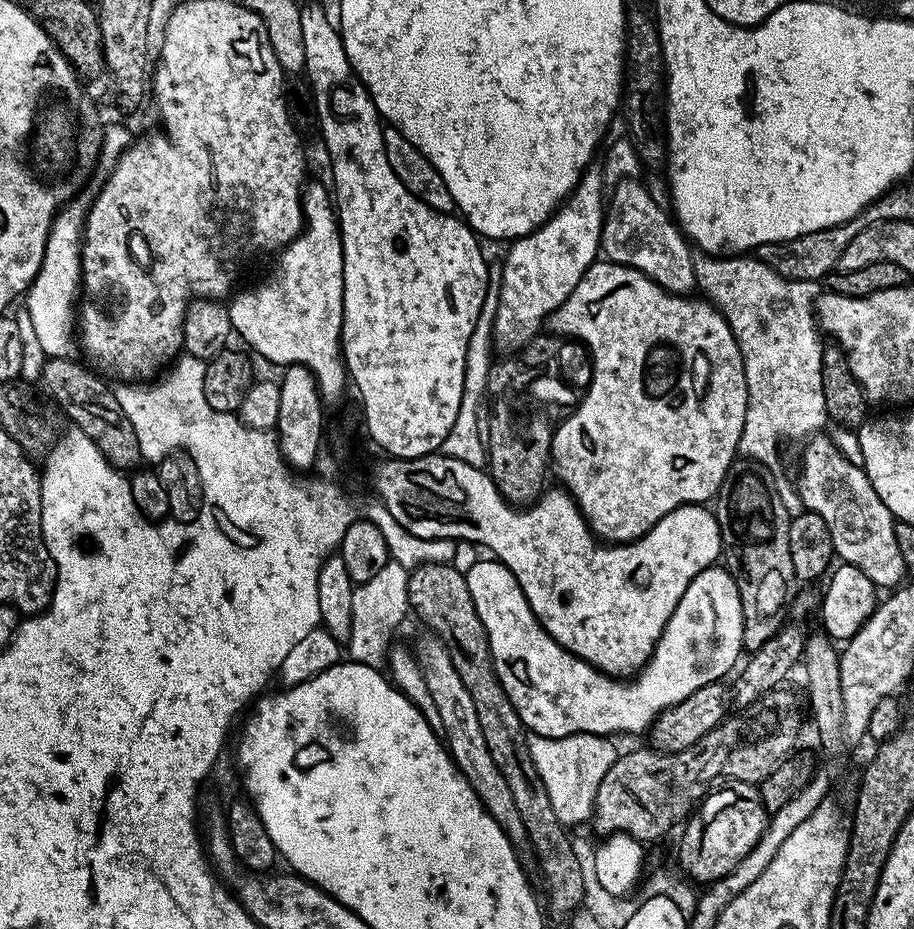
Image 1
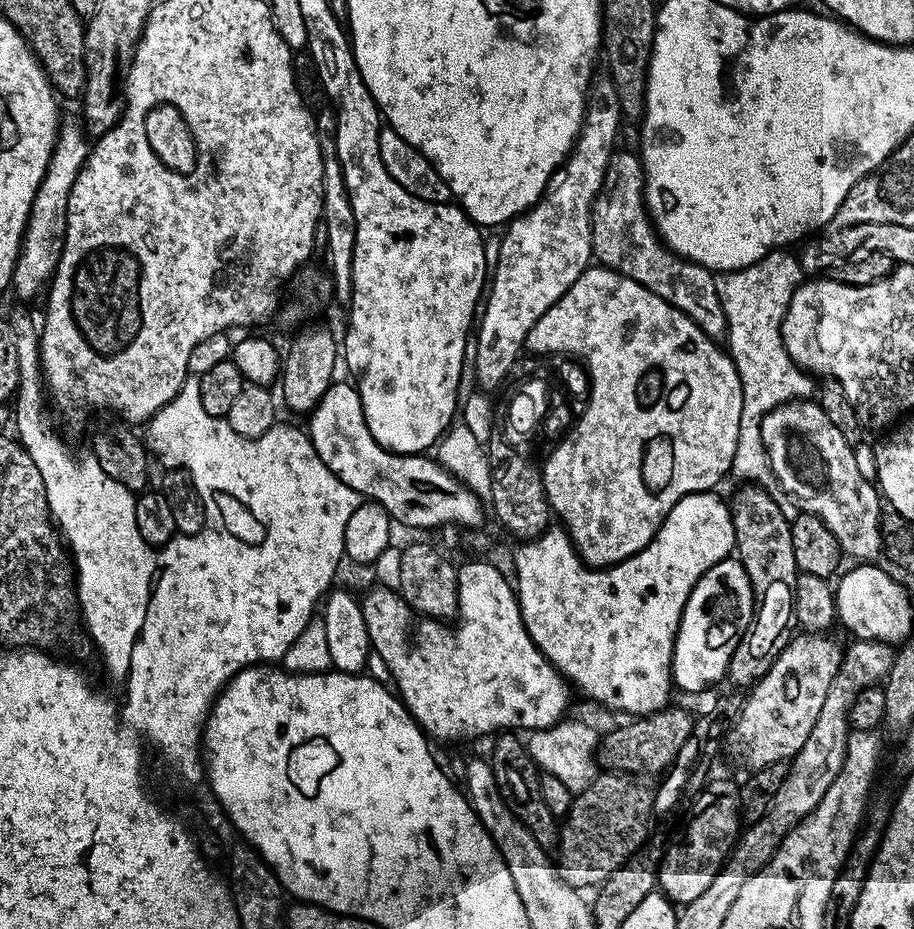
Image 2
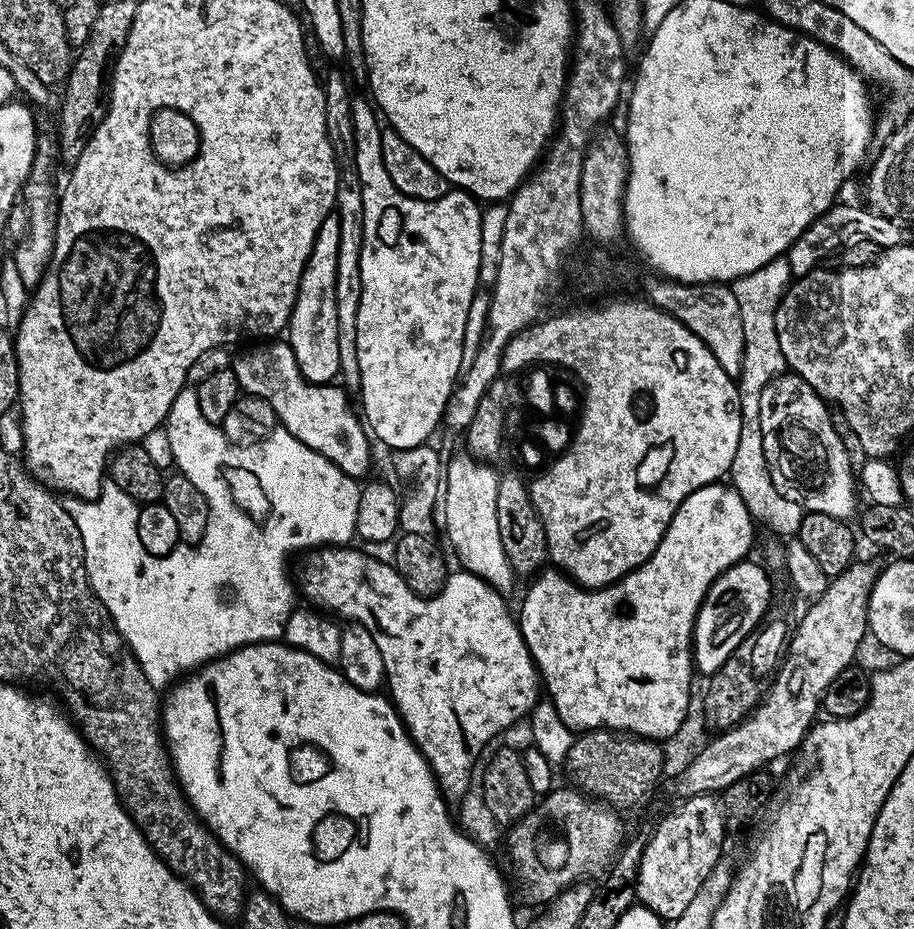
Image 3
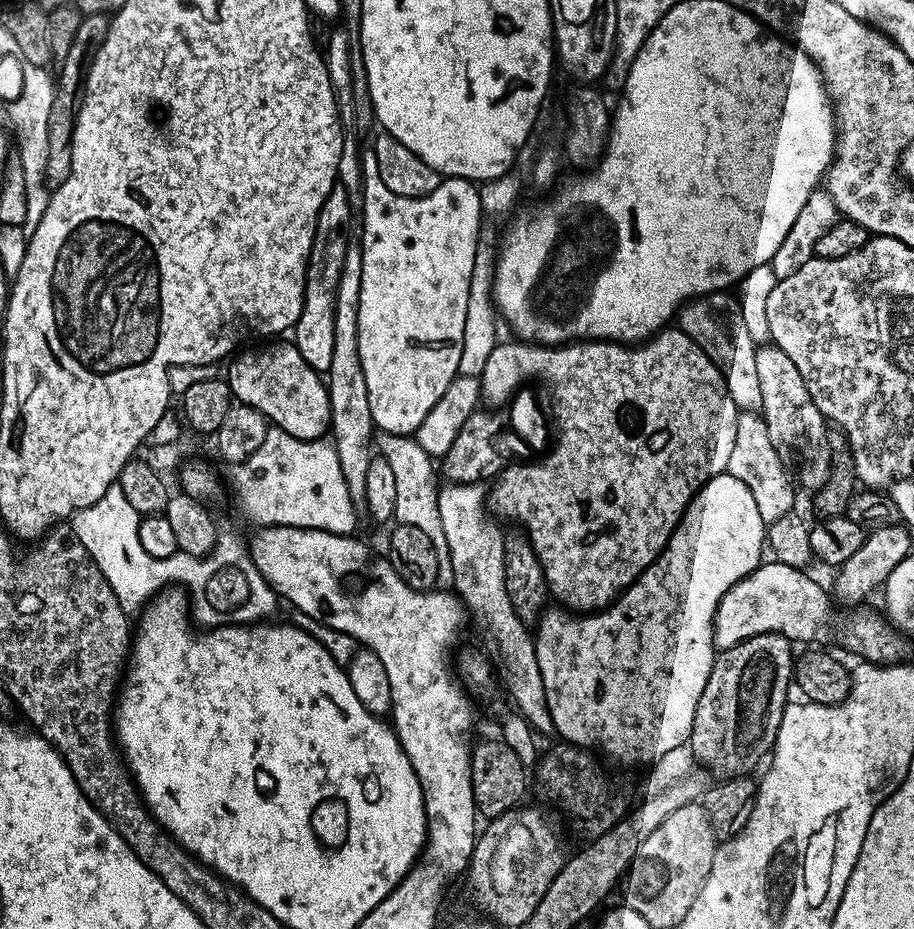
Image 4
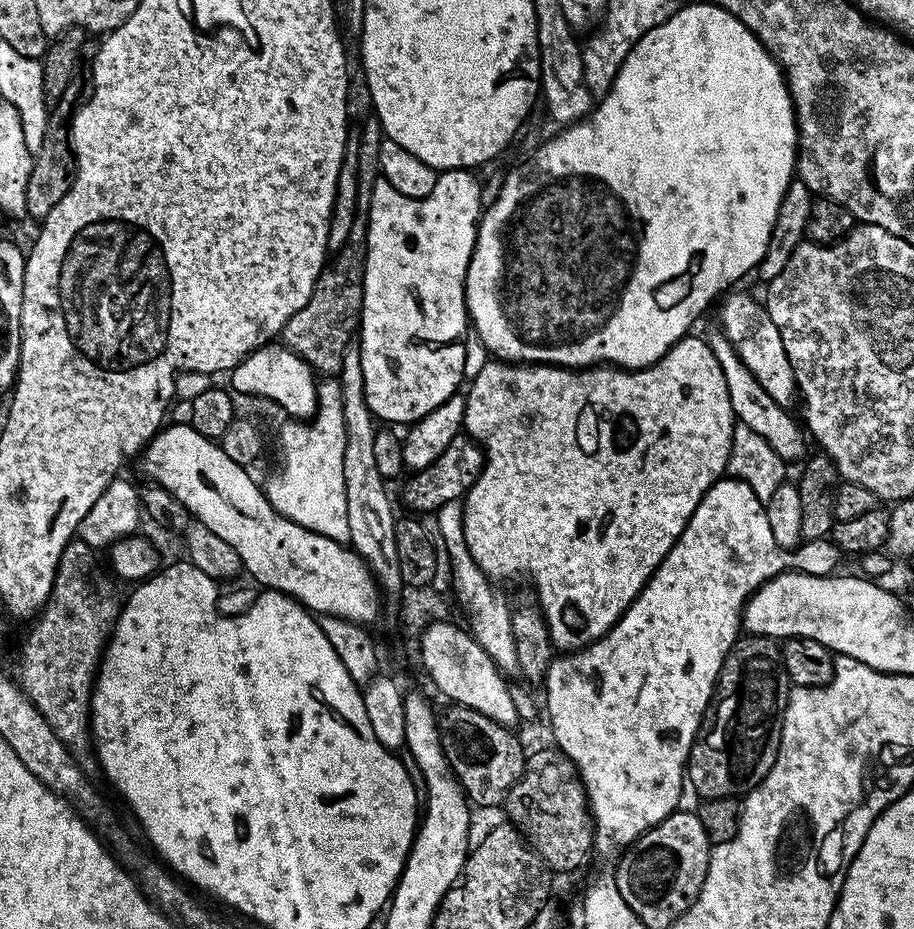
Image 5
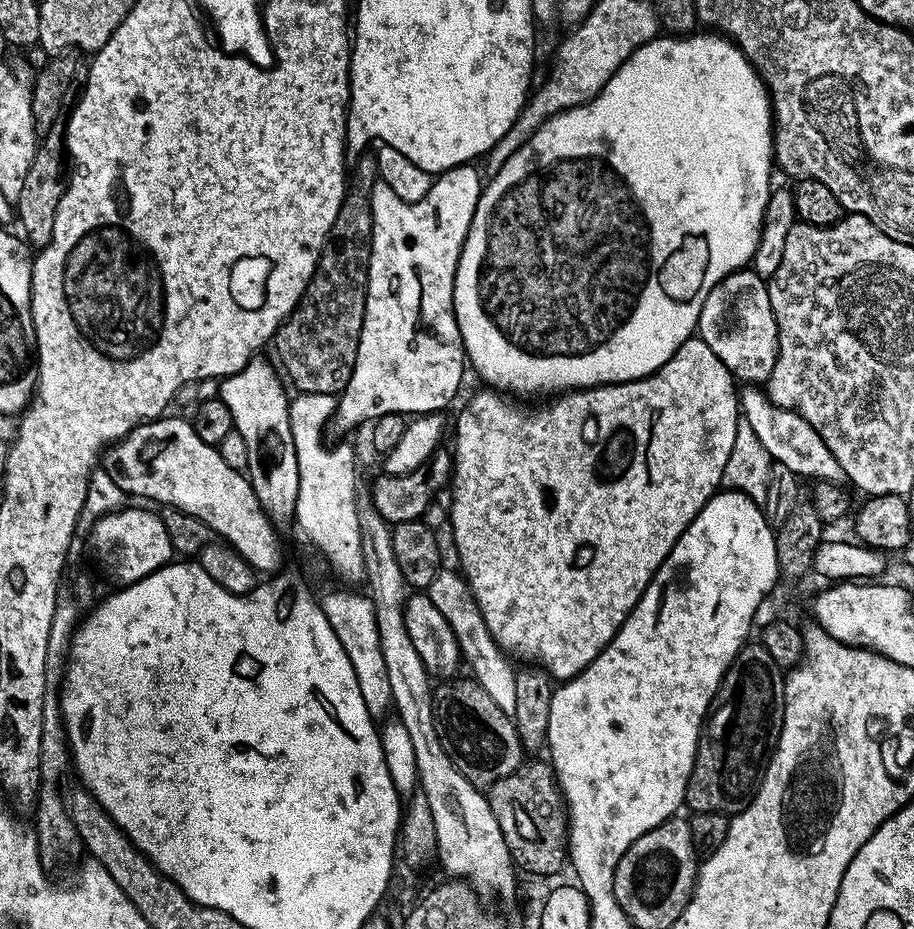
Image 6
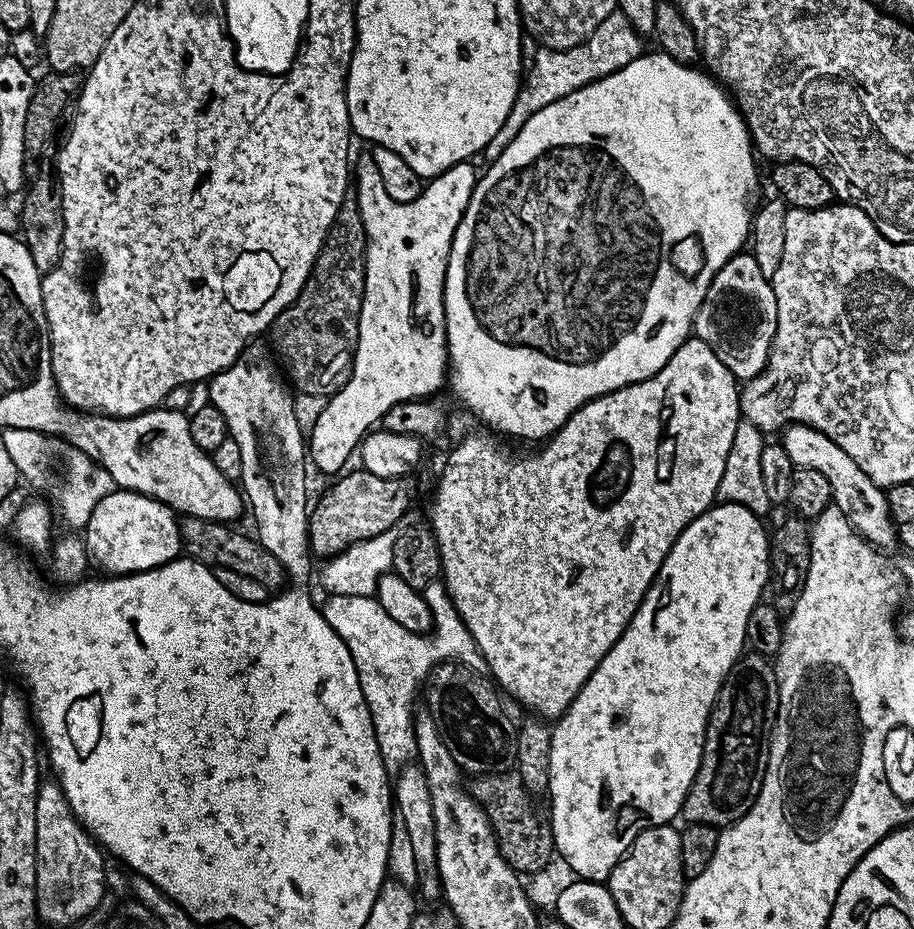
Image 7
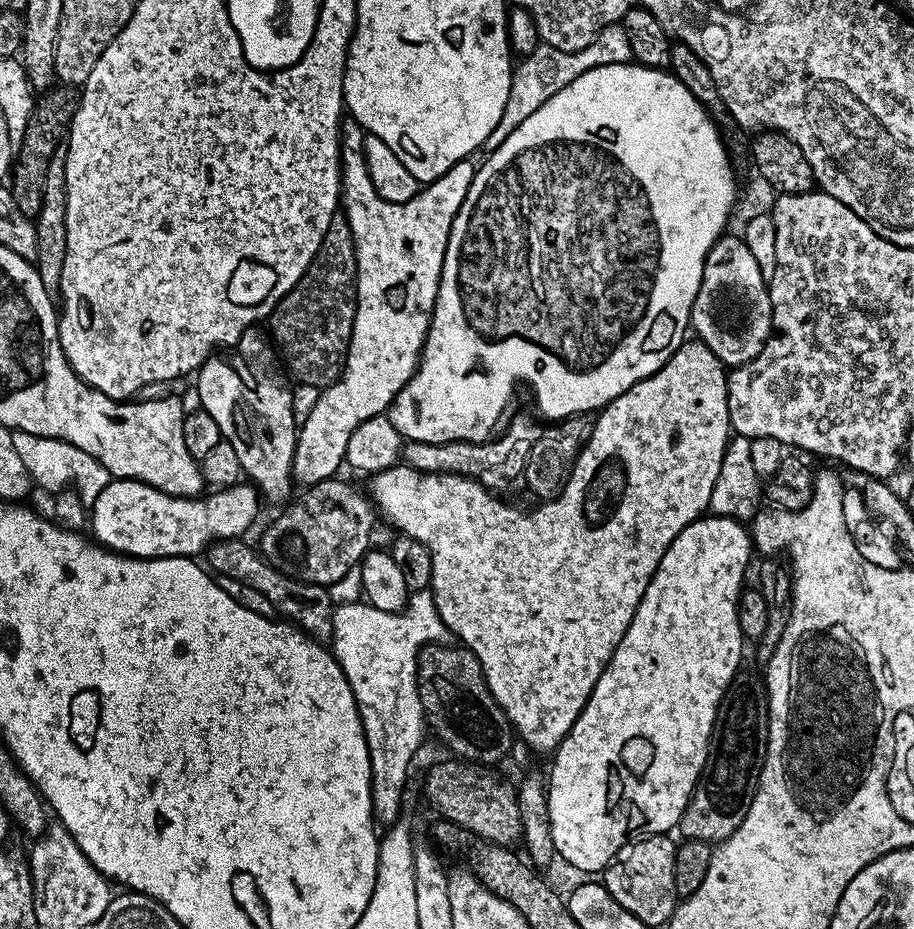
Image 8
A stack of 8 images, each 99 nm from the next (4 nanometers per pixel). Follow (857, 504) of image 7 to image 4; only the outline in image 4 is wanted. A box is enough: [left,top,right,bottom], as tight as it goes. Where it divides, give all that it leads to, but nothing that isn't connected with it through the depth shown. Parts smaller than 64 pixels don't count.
[678,290,762,412]

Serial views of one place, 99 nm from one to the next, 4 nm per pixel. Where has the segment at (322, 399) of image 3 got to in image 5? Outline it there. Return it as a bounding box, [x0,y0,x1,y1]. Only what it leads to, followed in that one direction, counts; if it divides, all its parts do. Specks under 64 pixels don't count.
[231,342,318,422]

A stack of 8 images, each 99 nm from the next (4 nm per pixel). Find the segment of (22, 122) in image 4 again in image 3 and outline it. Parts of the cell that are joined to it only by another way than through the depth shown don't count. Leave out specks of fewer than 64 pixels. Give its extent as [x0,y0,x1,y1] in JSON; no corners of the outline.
[12,131,59,292]

